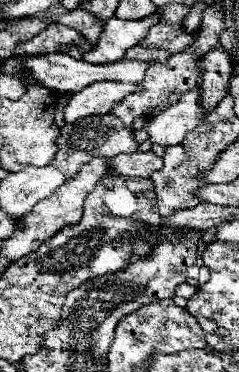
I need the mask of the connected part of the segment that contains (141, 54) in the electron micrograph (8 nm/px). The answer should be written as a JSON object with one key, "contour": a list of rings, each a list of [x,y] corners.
{"contour":[[[133,46],[131,50],[125,52],[125,58],[135,58],[139,62],[147,62],[147,64],[153,64],[153,62],[165,62],[169,54],[163,54],[163,50],[151,50],[151,48],[143,48],[143,46]]]}

